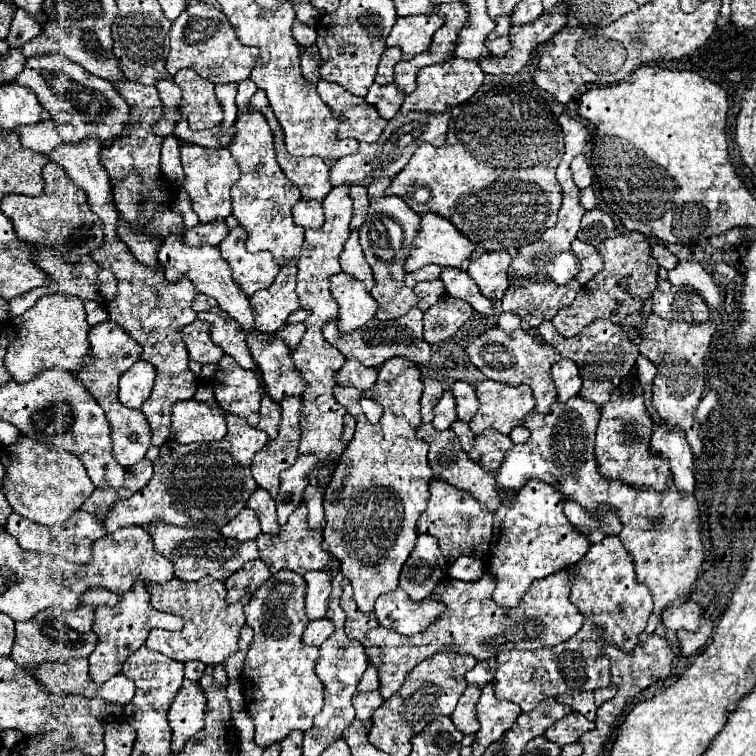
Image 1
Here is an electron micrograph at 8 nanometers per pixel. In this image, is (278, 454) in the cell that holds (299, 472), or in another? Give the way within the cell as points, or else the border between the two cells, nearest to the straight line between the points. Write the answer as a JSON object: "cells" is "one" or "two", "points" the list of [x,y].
{"cells":"two","points":[[275,498],[279,493],[281,483],[281,472],[283,472],[283,470],[289,469],[296,462],[296,459],[298,458],[299,454]]}

